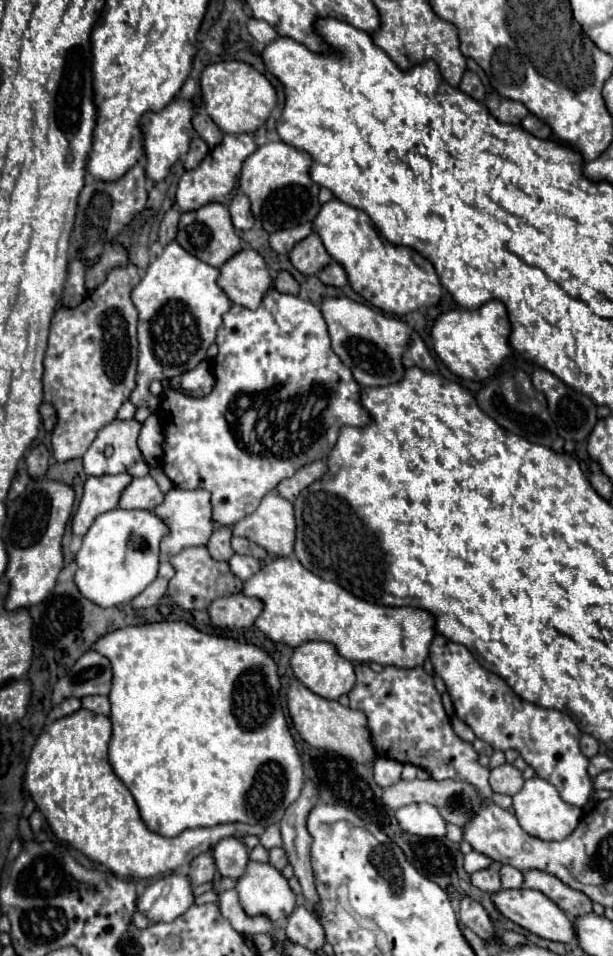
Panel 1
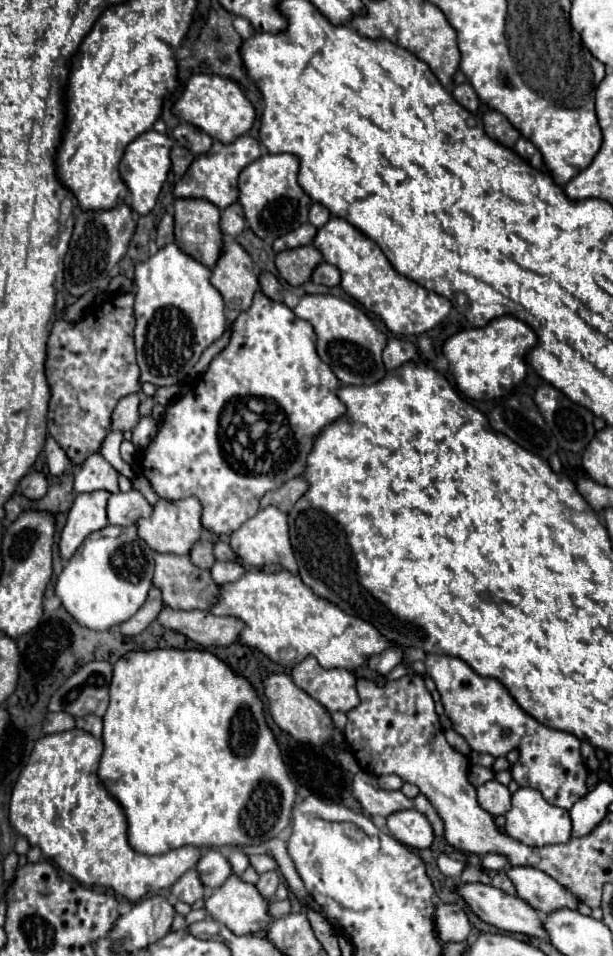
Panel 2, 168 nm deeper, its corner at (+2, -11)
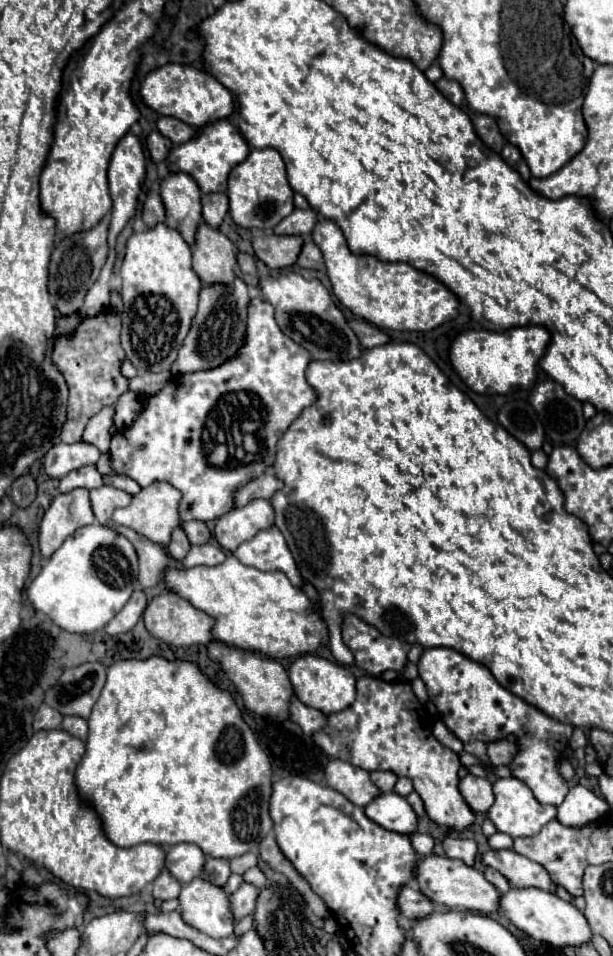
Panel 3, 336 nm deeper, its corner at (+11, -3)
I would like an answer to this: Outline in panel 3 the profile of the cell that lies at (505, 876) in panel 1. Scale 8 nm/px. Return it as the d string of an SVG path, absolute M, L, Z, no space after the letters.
M487 868L487 870L485 870L485 878L487 878L499 892L507 892L507 890L509 890L509 882L507 882L507 878L505 878L501 872L497 872L497 870Z

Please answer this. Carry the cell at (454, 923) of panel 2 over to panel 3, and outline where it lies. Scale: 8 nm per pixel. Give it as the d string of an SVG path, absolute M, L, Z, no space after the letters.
M405 884L397 892L397 908L403 916L417 920L417 918L425 918L427 914L433 912L433 902L429 898L425 898L419 890Z

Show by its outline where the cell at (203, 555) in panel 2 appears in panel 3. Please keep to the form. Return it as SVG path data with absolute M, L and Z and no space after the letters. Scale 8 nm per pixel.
M177 528L177 530L173 530L173 534L171 534L171 542L169 542L169 546L167 546L167 552L169 552L169 556L175 558L175 560L183 560L183 558L187 556L187 552L189 552L189 546L191 546L191 544L189 544L185 532L183 532L181 528Z

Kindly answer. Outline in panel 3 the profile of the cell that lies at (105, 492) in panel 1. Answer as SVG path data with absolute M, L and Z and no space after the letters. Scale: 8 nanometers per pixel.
M85 488L55 496L39 524L39 550L43 560L47 560L67 536L93 522L89 492Z

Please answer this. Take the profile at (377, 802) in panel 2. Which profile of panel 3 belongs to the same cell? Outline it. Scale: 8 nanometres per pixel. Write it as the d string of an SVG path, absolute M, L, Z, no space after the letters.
M337 758L329 760L329 764L325 766L325 780L333 790L341 792L347 800L361 808L365 808L379 794L367 770L355 768L349 762Z

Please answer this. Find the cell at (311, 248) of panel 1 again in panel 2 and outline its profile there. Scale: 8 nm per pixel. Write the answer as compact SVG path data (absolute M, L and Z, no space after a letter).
M300 246L294 250L284 250L276 254L276 268L280 276L290 284L290 286L300 286L310 280L314 268L322 262L322 254L316 246Z

